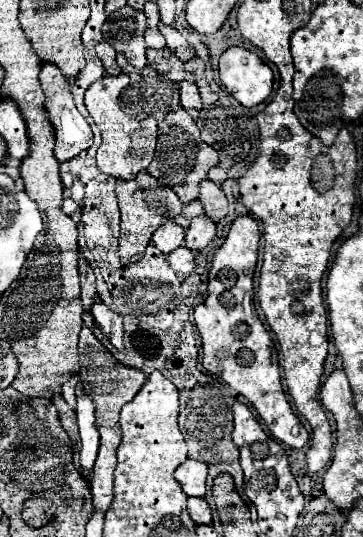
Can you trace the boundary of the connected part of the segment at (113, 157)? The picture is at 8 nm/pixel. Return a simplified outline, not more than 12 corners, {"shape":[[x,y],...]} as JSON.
{"shape":[[106,75],[84,97],[102,133],[96,165],[124,181],[148,169],[160,101]]}

